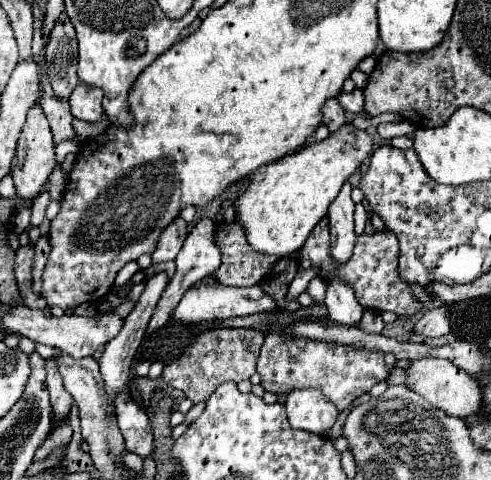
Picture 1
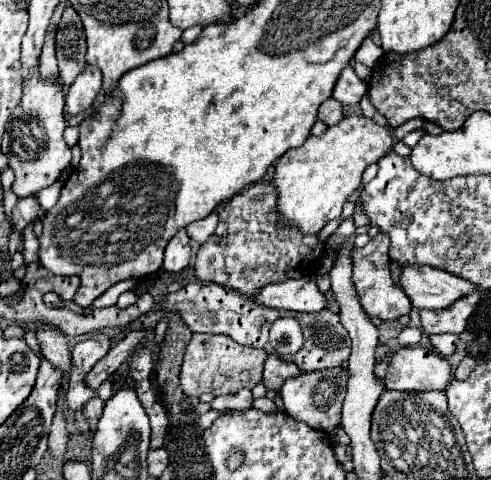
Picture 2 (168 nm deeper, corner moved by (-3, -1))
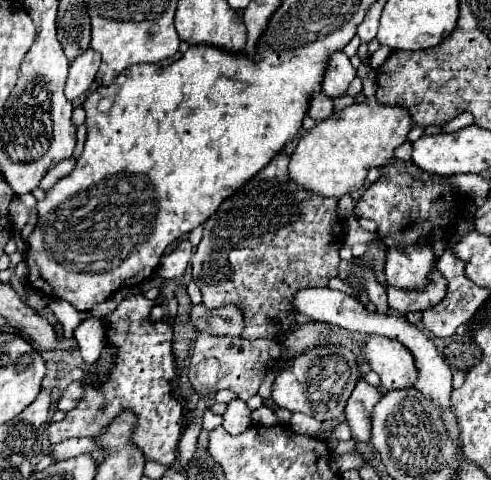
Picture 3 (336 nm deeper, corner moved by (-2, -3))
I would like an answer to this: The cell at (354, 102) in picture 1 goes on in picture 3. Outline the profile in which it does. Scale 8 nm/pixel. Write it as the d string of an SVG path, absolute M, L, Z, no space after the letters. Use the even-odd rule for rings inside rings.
M338 51L338 53L332 53L330 59L328 59L328 67L324 71L324 77L322 77L322 93L326 93L328 97L338 97L342 93L346 93L350 81L356 77L356 71L350 63L350 59Z

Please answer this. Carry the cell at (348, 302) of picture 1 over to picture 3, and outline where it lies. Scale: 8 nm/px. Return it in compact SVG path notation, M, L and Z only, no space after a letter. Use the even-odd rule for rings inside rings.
M364 379L358 381L346 405L346 421L352 429L352 439L370 441L370 415L374 405L382 399L384 391L380 387L368 385Z

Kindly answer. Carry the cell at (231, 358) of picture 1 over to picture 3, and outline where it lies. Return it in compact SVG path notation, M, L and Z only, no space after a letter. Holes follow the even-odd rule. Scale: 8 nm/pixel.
M200 333L196 343L194 343L194 357L190 361L190 383L196 393L200 395L210 395L220 389L230 389L234 391L242 401L254 397L258 393L258 387L262 379L266 377L268 369L274 365L274 361L280 359L280 343L274 339L240 339L240 337L230 337L230 335L210 335L210 333ZM208 357L216 357L220 361L220 377L214 387L202 387L196 381L196 365Z

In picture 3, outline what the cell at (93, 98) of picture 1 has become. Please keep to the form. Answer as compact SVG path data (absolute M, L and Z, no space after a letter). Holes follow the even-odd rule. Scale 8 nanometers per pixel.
M86 49L86 53L80 53L70 63L70 75L66 81L66 97L70 101L78 99L80 95L84 95L90 89L96 73L98 73L98 67L100 67L100 57L92 49Z

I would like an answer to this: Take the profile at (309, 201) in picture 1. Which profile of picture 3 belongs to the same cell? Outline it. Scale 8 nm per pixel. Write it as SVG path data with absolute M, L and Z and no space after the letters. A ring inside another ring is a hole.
M368 97L364 103L354 103L330 119L316 123L296 145L290 157L290 177L324 197L342 197L364 185L372 167L384 167L394 161L394 149L400 147L412 129L412 117L404 107L390 107Z

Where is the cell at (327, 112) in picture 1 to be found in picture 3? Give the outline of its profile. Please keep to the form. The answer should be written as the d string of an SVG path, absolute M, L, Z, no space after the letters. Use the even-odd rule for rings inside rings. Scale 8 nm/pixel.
M312 93L310 103L308 103L308 115L314 121L324 121L332 115L332 99L326 97L324 93Z

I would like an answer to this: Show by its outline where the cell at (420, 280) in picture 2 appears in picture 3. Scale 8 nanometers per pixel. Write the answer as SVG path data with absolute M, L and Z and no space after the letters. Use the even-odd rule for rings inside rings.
M414 245L414 249L406 249L406 253L388 249L384 263L386 283L400 289L420 289L428 281L434 259L430 245Z

